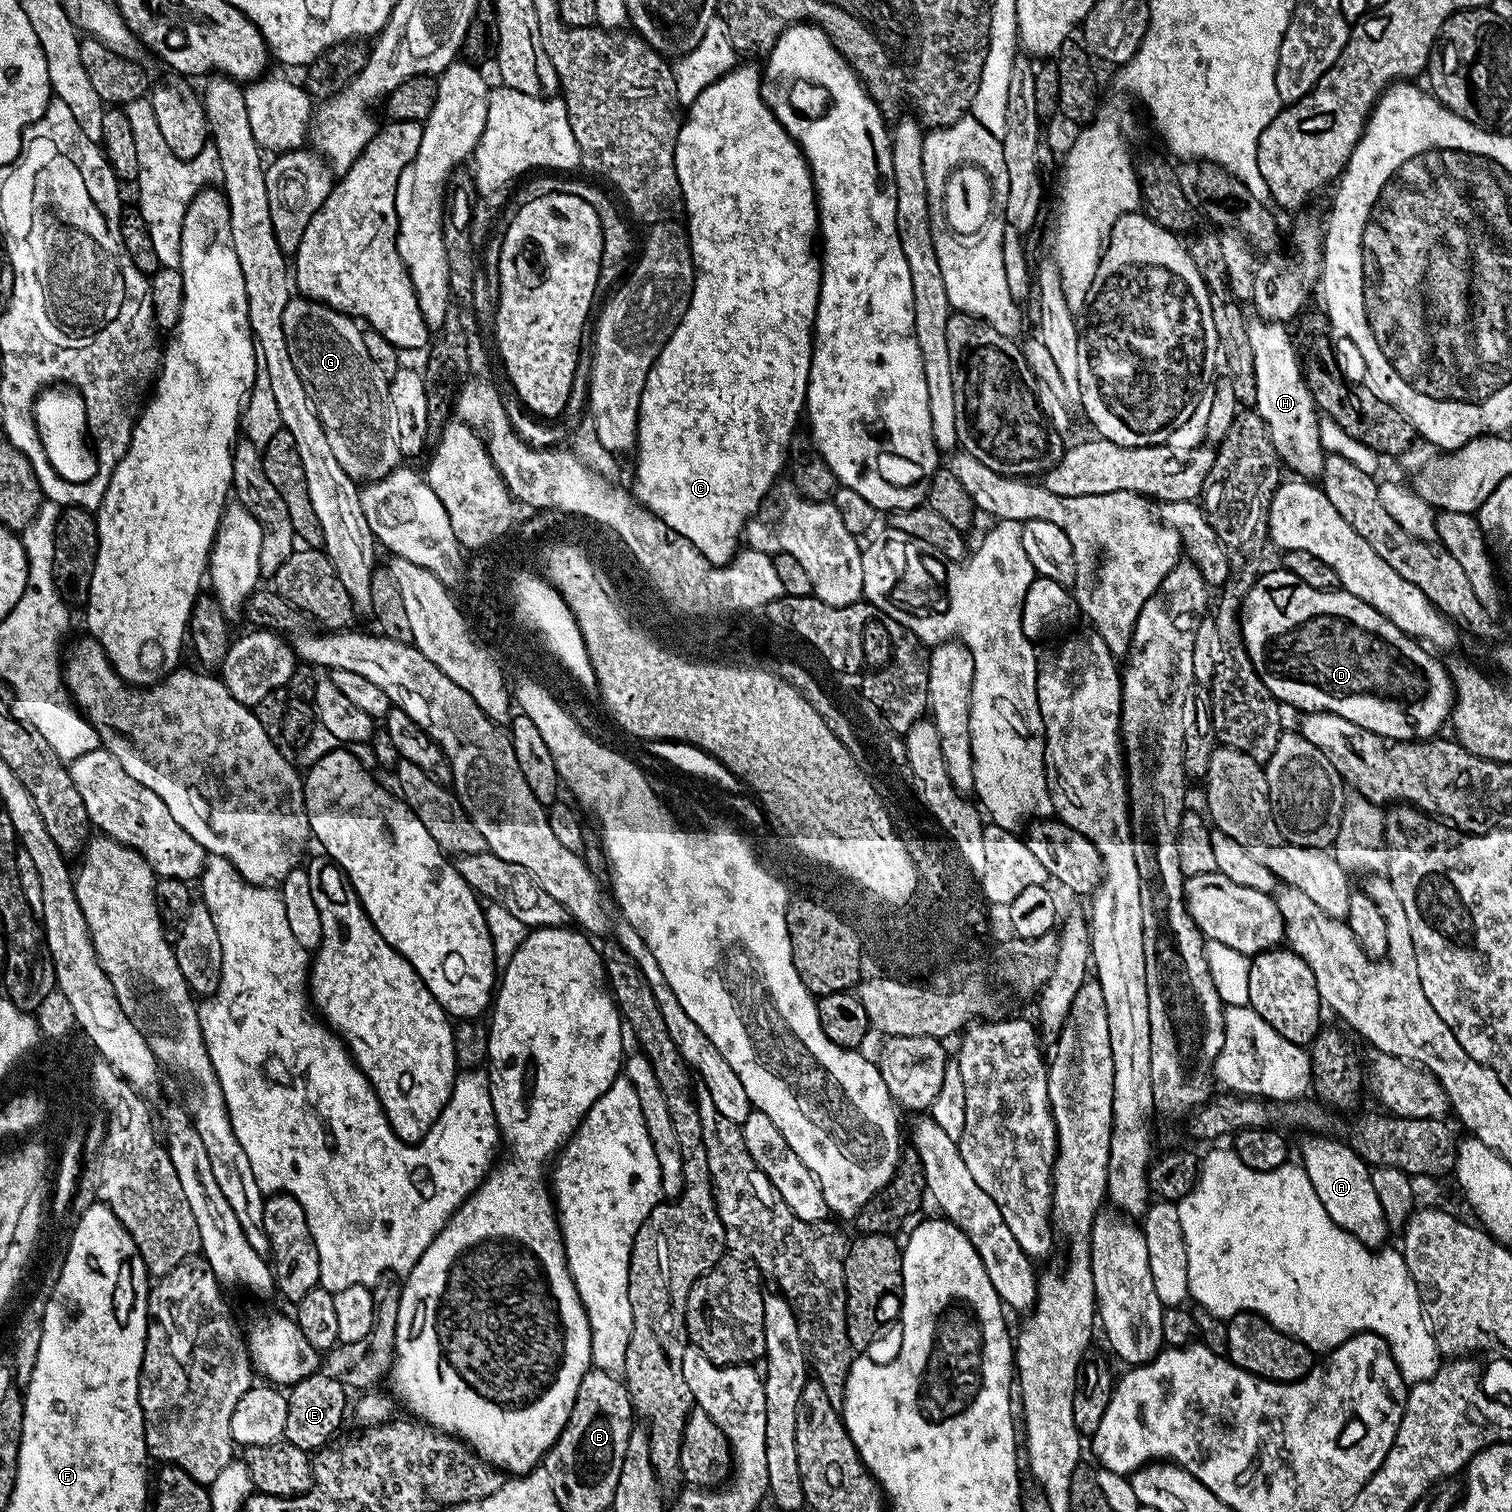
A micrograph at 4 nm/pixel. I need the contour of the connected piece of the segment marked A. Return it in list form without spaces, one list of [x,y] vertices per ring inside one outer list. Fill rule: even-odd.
[[[1308,1134],[1303,1138],[1299,1163],[1310,1178],[1310,1186],[1314,1186],[1314,1194],[1318,1194],[1318,1202],[1326,1206],[1326,1214],[1330,1214],[1338,1227],[1361,1240],[1367,1248],[1379,1249],[1387,1241],[1384,1239],[1390,1235],[1390,1229],[1382,1202],[1378,1202],[1378,1194],[1374,1194],[1370,1165],[1343,1139],[1328,1134]]]

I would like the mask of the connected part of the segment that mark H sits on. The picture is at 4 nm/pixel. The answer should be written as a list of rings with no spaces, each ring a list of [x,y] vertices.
[[[1259,318],[1249,319],[1248,333],[1250,334],[1250,350],[1254,350],[1254,374],[1256,375],[1256,402],[1254,410],[1266,422],[1270,438],[1274,442],[1276,452],[1285,465],[1293,468],[1295,475],[1300,478],[1316,478],[1324,468],[1325,451],[1320,444],[1318,426],[1320,416],[1307,383],[1302,379],[1302,364],[1296,361],[1296,350],[1292,346],[1292,336],[1289,329],[1272,320]]]

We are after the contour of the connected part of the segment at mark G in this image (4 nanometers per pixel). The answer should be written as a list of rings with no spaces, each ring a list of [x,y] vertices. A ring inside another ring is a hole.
[[[292,298],[282,314],[282,334],[286,334],[290,362],[294,362],[294,370],[298,370],[302,386],[306,386],[306,394],[316,416],[322,422],[322,430],[326,430],[330,450],[334,450],[334,458],[338,458],[338,466],[342,466],[349,478],[357,482],[381,480],[395,468],[401,467],[402,457],[398,450],[397,435],[390,426],[389,377],[376,365],[374,358],[366,354],[361,325],[353,317],[327,308],[317,300]]]

